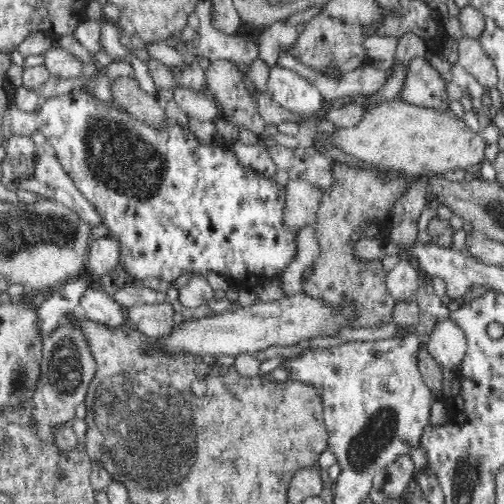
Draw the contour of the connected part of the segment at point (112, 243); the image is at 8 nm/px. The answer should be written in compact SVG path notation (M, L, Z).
M112 234L98 239L90 239L88 266L93 275L106 276L112 274L117 264L117 257L120 256L119 242Z

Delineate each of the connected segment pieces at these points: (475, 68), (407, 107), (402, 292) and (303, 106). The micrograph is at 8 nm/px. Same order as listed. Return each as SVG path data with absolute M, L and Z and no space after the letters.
M464 36L458 42L458 61L487 90L497 86L497 70L478 39Z
M399 99L378 104L367 112L356 126L337 127L332 133L321 133L319 136L334 136L336 144L351 156L358 157L359 160L371 161L372 164L384 164L388 168L400 169L408 173L447 172L456 168L469 170L471 164L478 167L485 160L485 143L482 135L469 129L463 119L456 116L450 108L446 110L425 108Z
M398 262L392 270L386 274L388 292L394 300L414 300L420 288L420 279L416 270L408 263Z
M276 65L269 72L266 93L292 114L316 115L323 108L323 97L316 86L286 67Z

